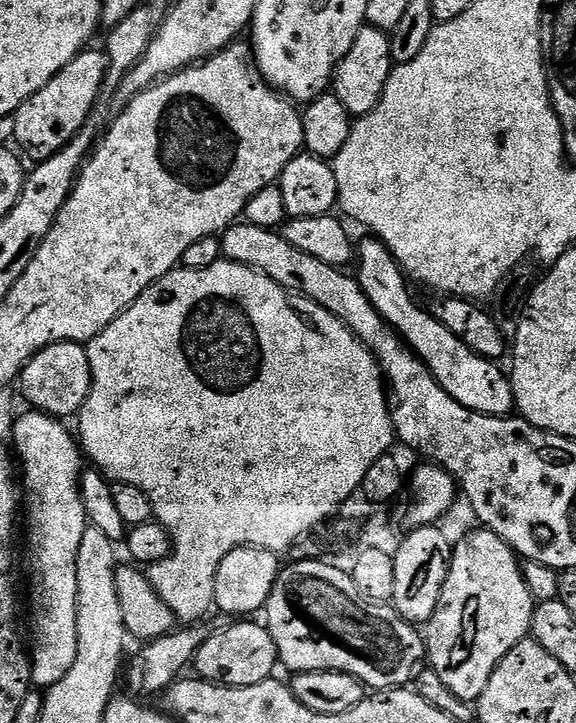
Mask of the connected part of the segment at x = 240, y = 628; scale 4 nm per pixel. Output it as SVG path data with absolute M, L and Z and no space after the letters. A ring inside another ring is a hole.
M232 622L229 628L221 632L213 631L196 651L195 675L201 680L209 680L211 684L221 684L227 688L258 686L258 682L273 679L275 672L272 671L278 668L274 638L263 623L252 623L256 622Z

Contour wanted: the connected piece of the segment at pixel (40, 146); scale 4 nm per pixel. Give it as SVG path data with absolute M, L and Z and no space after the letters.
M92 51L79 52L69 64L58 70L58 74L54 74L54 78L50 78L50 82L46 82L46 86L42 86L42 90L38 90L38 94L22 102L14 114L15 143L20 144L19 151L25 157L28 155L29 161L39 162L58 154L58 150L62 150L62 146L66 146L80 133L90 114L96 111L96 102L104 92L108 58L103 51Z

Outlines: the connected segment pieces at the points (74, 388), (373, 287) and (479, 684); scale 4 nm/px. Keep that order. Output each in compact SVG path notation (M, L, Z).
M75 340L58 342L42 349L20 372L18 388L24 391L33 409L57 418L75 417L84 407L92 389L92 371L88 349Z
M372 234L365 236L365 240L361 244L359 241L354 248L354 275L366 298L370 298L374 310L378 310L387 324L392 325L400 339L431 370L438 386L442 386L442 390L446 390L446 394L450 394L454 402L462 402L466 410L474 410L487 416L513 415L516 399L512 393L512 382L505 373L504 376L500 373L501 365L497 361L474 354L474 350L470 350L470 346L466 346L462 338L446 330L442 322L433 318L427 307L419 308L404 285L406 273L401 261L394 258L383 240Z
M483 526L477 527L477 529L477 532L472 532L469 536L462 537L460 541L458 539L455 541L452 549L452 561L448 567L448 577L442 586L442 594L438 598L438 606L426 625L427 663L432 670L437 672L439 678L446 684L450 691L459 699L467 702L479 701L480 696L486 690L486 682L490 682L490 674L494 674L498 662L502 662L502 658L506 658L506 654L510 654L510 650L514 650L514 646L518 646L518 642L529 639L532 631L532 615L537 606L537 601L533 600L530 590L524 581L524 569L521 561L518 559L516 553L512 551L510 545L504 541L504 537L499 536L497 532L491 532Z

